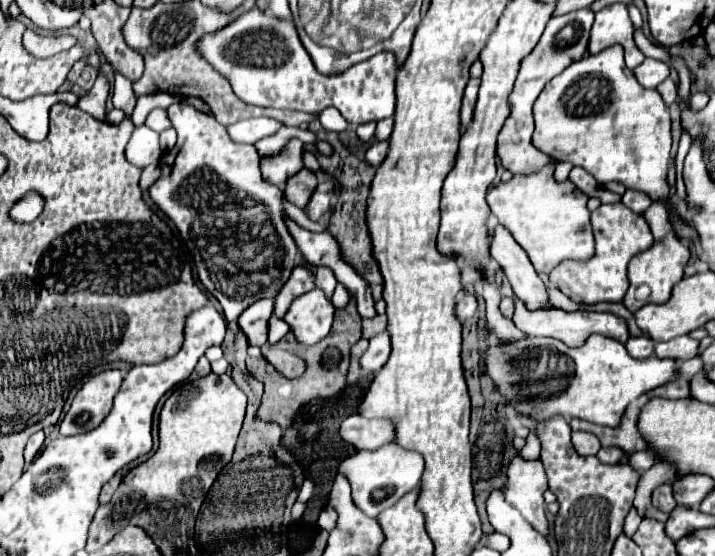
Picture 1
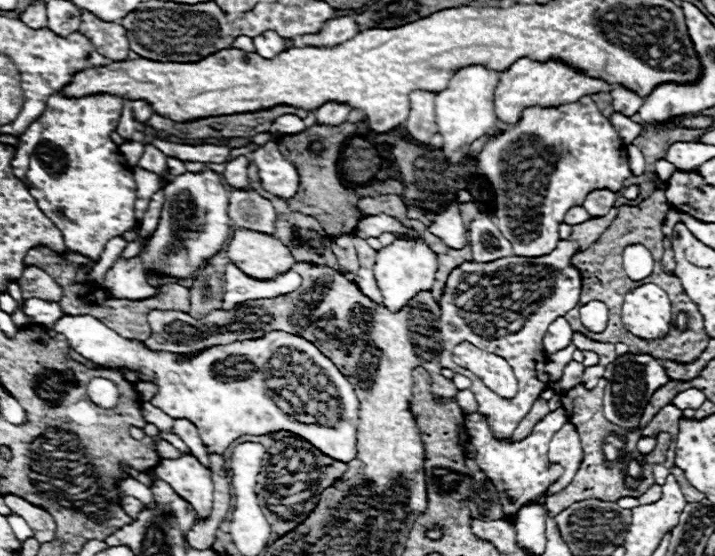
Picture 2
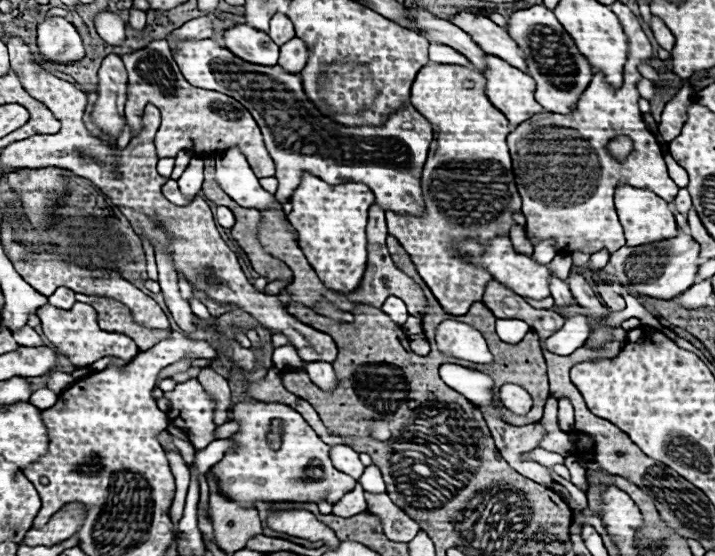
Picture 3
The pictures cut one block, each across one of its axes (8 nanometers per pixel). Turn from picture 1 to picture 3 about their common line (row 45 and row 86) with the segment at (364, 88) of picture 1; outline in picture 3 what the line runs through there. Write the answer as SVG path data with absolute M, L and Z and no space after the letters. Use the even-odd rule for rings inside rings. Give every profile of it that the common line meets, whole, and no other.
M210 38L180 40L174 58L186 80L194 86L232 96L254 116L264 134L264 144L276 162L276 178L280 182L276 198L282 204L298 186L302 172L310 172L328 184L362 182L370 186L384 210L416 216L422 214L424 202L420 176L432 142L432 126L410 104L404 110L390 114L384 126L348 128L320 114L314 104L310 106L300 76L286 74L280 66L244 62Z

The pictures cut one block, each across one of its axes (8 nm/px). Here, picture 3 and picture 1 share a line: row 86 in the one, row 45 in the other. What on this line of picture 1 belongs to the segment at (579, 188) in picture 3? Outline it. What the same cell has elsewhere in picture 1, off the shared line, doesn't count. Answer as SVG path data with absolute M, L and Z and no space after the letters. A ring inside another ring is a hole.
M612 4L596 12L588 42L588 54L598 54L614 44L620 44L624 48L626 66L630 70L634 70L646 58L634 44L634 26L630 22L626 4Z

